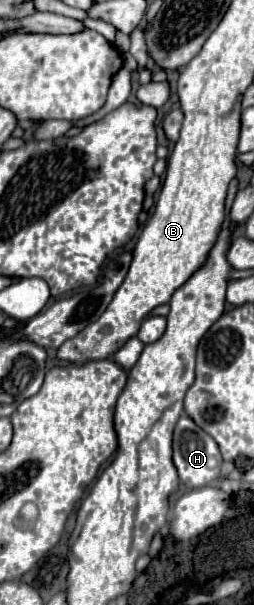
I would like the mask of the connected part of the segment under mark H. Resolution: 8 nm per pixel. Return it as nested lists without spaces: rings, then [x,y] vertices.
[[[186,414],[174,428],[174,466],[186,488],[202,488],[218,478],[222,456],[218,444]]]

